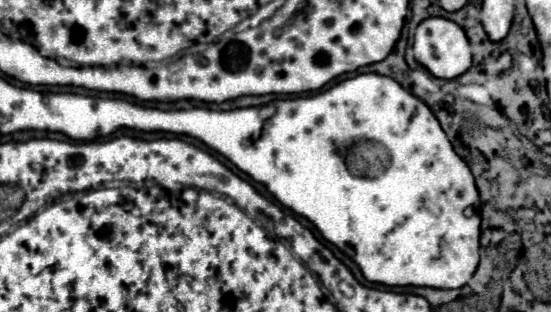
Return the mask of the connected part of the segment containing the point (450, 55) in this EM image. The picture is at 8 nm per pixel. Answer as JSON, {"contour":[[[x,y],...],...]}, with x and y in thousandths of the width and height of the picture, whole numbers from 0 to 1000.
{"contour":[[[773,58],[759,77],[751,109],[751,179],[784,244],[802,256],[824,256],[857,212],[857,154],[842,96],[809,58]]]}

